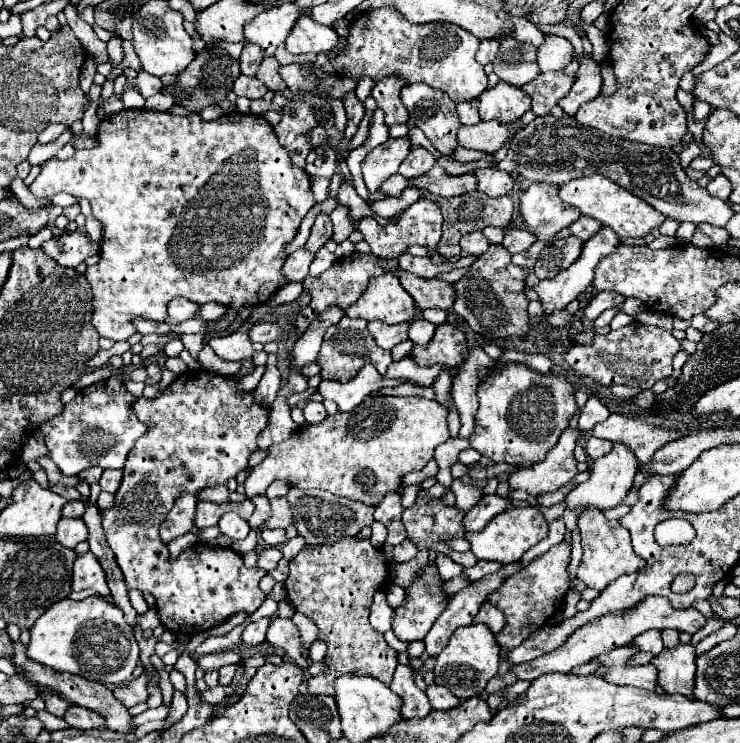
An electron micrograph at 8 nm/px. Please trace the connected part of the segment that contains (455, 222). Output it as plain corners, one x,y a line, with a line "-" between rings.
475,190
473,194
463,194
463,196
455,196
455,198
437,198
435,194
425,192
425,198
435,200
441,206
441,214
443,214
443,236
439,242
439,254
445,258
451,256
459,256
457,254
457,244
459,238
473,232
473,230
483,230
485,226
507,226
511,222
513,216
513,200
509,196
501,196
501,198
489,198
485,194
481,194
479,190

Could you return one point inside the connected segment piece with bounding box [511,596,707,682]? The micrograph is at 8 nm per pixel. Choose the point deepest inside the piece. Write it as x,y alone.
618,628

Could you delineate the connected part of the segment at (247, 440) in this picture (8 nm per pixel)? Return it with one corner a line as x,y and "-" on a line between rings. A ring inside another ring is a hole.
207,370
185,372
177,376
177,380
161,396
153,400
139,398
133,410
149,426
149,430
135,442
135,446
127,454
123,482
115,494
115,506
103,512
107,544
115,552
127,588
151,592
157,600
155,608
161,624
167,626
167,630
171,630
173,634
193,636
225,622
239,612
247,612
247,616
251,616
265,600
265,594
259,590
259,580
267,574
265,570
257,566
247,568
241,556
231,548
209,546
201,542
183,550
177,560
169,560
167,544
163,544
159,538
159,526
165,520
165,514
173,508
173,502
183,492
197,494
201,488
225,484
229,478
235,478
243,470
251,452
257,450
257,436
267,426
269,410
263,404
257,404
251,392
239,390
235,378

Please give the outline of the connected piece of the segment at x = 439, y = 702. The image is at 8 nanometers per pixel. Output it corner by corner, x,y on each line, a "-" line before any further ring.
439,684
427,686
425,694
427,694
427,698
435,710
449,710
449,708
461,704
459,698
453,698
453,694
449,690
445,690
445,686
439,686

